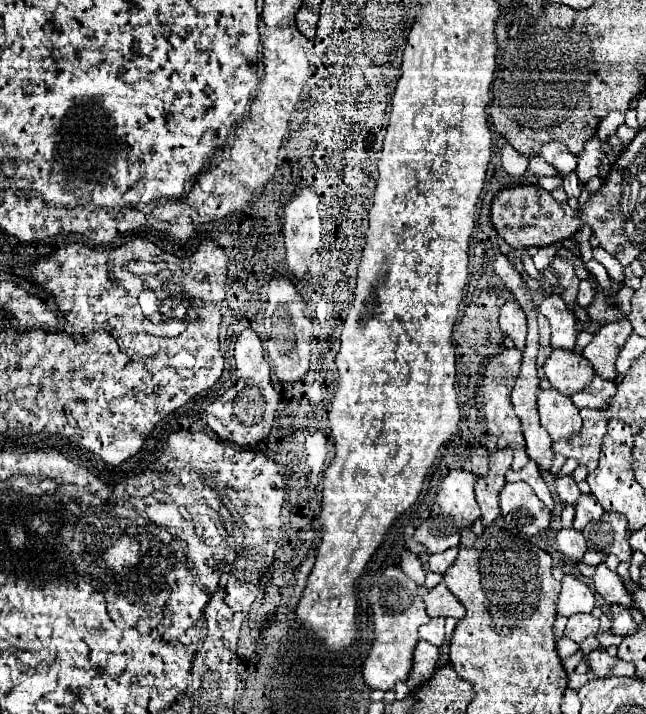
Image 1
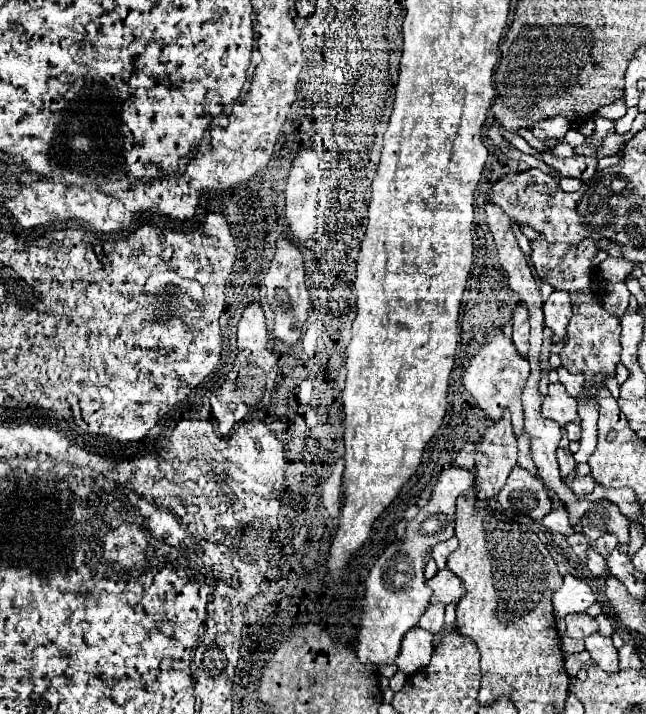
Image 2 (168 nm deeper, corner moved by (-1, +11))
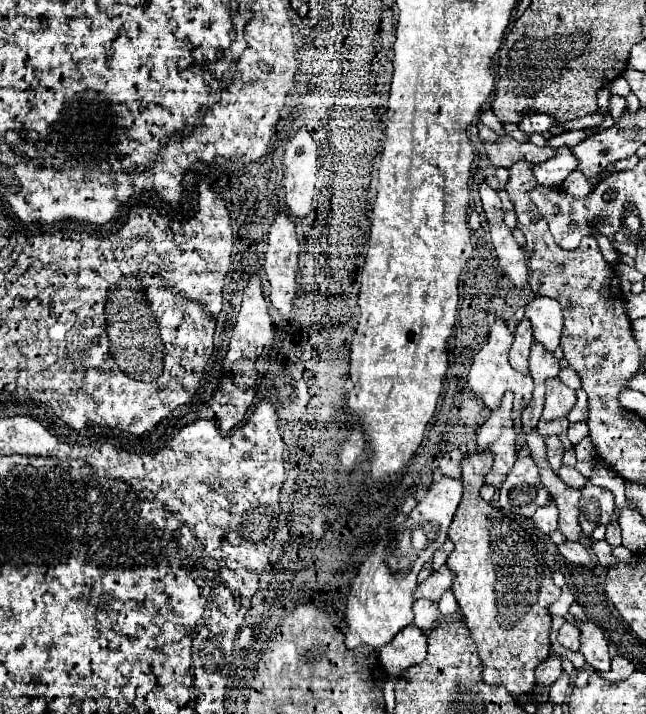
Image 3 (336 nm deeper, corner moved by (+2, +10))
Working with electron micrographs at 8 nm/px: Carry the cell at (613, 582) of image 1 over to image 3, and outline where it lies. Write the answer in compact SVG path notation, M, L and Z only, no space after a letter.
M579 540L565 542L565 558L569 558L575 564L581 564L581 566L591 566L591 554L589 554L587 546Z

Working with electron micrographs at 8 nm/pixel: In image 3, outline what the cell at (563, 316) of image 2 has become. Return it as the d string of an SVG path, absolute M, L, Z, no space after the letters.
M539 296L527 304L525 316L531 320L535 340L541 342L549 352L553 352L559 346L559 338L563 332L561 304L553 298Z

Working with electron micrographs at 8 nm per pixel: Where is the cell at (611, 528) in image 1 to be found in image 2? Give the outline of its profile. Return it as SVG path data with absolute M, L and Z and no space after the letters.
M608 499L594 501L580 519L580 529L590 543L594 543L604 533L614 533L620 543L628 543L628 525L630 521Z

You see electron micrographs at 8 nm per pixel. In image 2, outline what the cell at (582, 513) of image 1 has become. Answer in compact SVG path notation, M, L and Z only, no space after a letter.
M576 475L576 477L572 479L570 487L572 487L572 491L574 491L576 495L586 495L586 493L592 493L592 489L596 487L596 481L594 481L592 475L584 475L584 477Z

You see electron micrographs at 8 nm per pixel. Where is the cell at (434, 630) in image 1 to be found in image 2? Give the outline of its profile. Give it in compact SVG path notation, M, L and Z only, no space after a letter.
M432 603L426 607L424 615L420 617L418 627L430 631L430 633L438 633L444 625L444 605L442 603Z

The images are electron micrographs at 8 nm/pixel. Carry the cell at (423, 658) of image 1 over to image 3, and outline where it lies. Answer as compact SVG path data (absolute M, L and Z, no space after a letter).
M409 624L389 646L383 646L379 650L379 660L389 676L403 674L409 666L421 664L427 656L427 638L421 628L415 624Z

